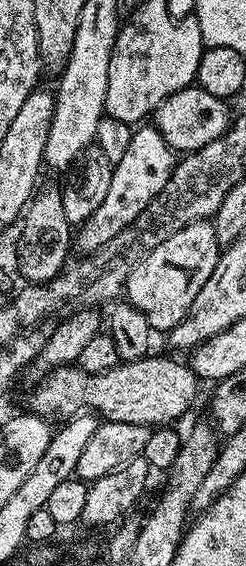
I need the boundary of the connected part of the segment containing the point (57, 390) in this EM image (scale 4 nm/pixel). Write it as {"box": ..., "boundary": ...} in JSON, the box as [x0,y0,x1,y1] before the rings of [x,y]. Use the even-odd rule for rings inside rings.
{"box":[32,353,197,429],"boundary":[[[150,353],[144,359],[130,363],[118,363],[115,369],[107,369],[98,375],[89,375],[76,365],[55,367],[49,376],[33,391],[32,414],[46,421],[64,421],[85,412],[96,413],[110,423],[145,425],[152,429],[173,425],[180,415],[189,411],[197,399],[197,374],[188,362],[168,359],[165,355]]]}

